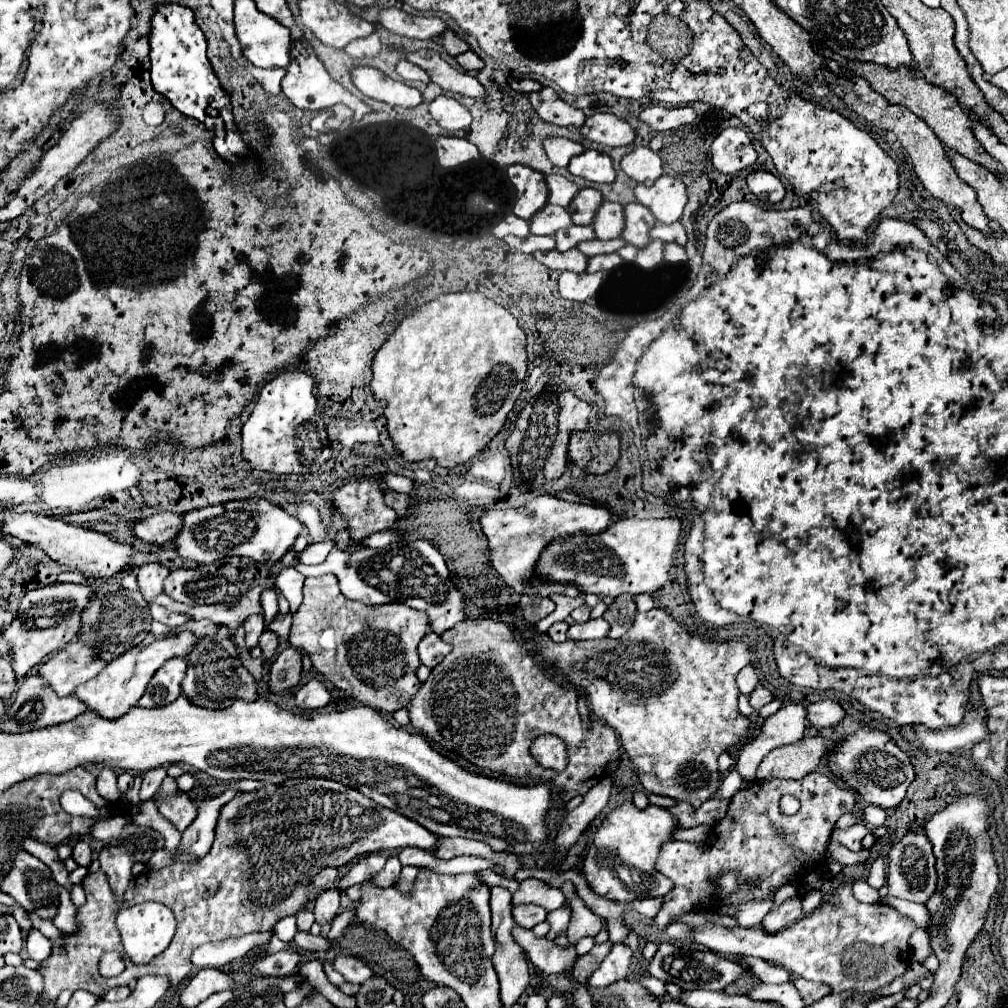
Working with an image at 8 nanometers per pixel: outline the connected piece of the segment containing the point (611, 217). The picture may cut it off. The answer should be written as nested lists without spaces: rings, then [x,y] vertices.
[[[602,203],[594,217],[594,231],[598,239],[616,239],[624,229],[624,205],[620,203]]]

